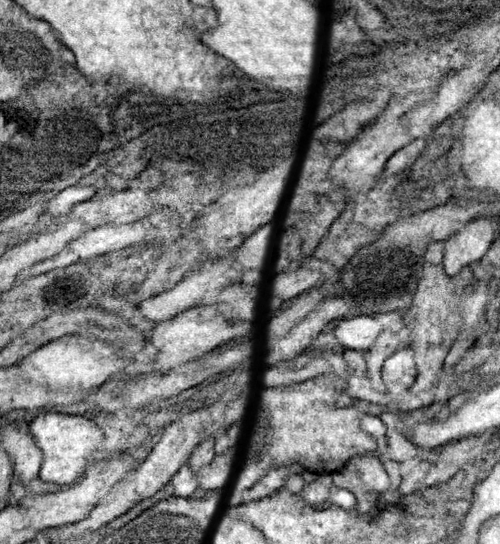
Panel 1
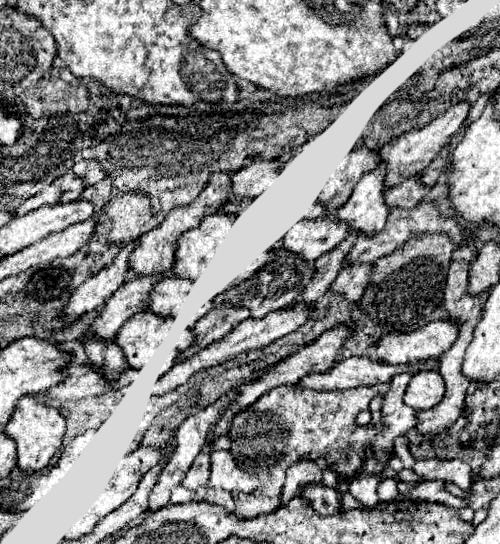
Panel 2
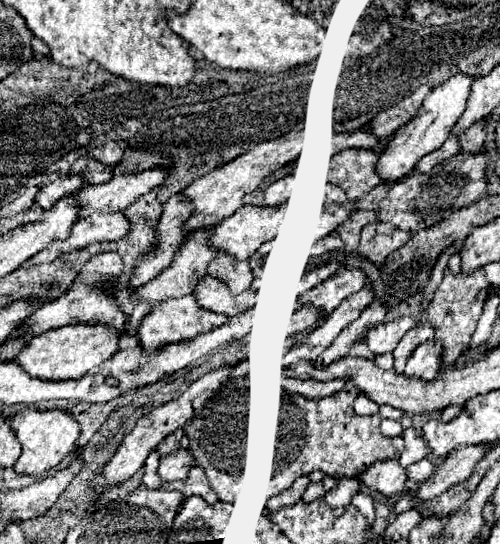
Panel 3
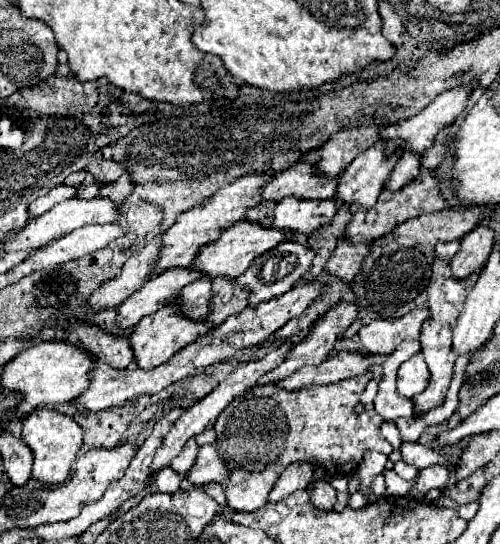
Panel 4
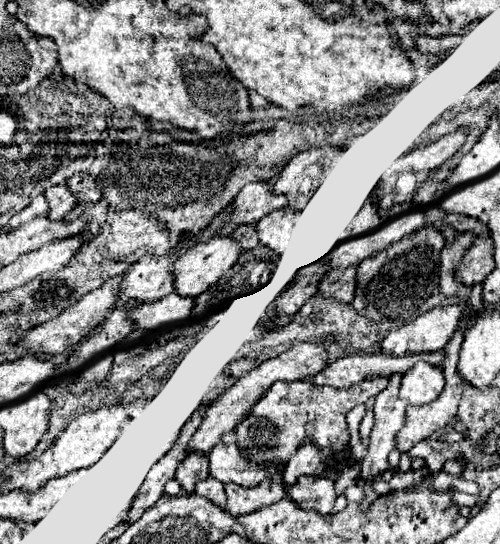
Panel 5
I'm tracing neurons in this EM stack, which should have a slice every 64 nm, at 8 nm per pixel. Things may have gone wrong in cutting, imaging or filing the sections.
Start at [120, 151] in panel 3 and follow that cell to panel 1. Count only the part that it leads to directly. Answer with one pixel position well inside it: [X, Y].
[129, 166]

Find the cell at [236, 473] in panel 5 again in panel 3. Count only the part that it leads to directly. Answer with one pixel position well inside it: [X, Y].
[175, 467]

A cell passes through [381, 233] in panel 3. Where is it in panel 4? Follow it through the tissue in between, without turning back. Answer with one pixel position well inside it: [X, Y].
[346, 261]

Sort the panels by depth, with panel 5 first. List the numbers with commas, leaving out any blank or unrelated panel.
5, 2, 4, 1, 3

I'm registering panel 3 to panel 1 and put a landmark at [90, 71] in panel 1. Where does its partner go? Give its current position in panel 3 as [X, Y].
[66, 65]

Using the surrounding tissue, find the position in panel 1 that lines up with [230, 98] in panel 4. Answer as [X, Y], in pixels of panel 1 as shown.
[247, 102]

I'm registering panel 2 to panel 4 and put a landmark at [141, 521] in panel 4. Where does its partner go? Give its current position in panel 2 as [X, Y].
[156, 533]

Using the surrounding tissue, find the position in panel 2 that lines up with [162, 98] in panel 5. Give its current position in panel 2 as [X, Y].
[156, 89]

